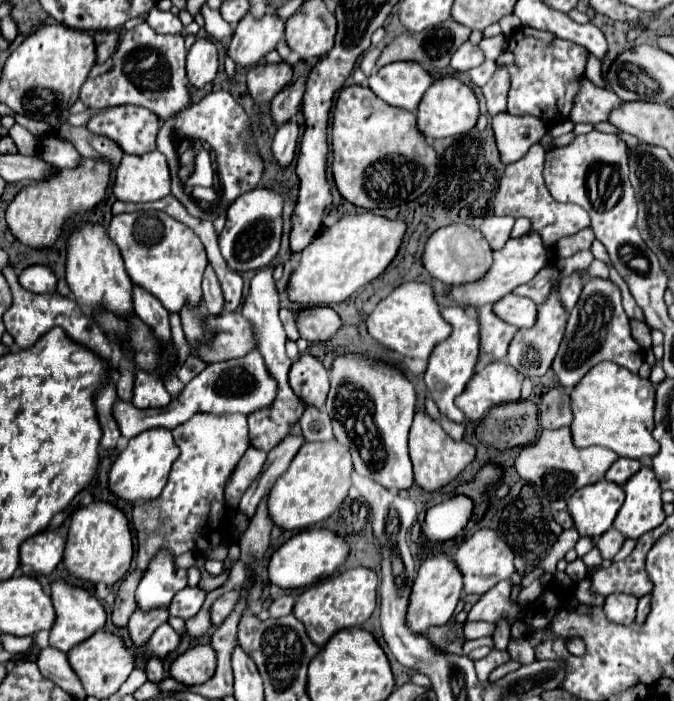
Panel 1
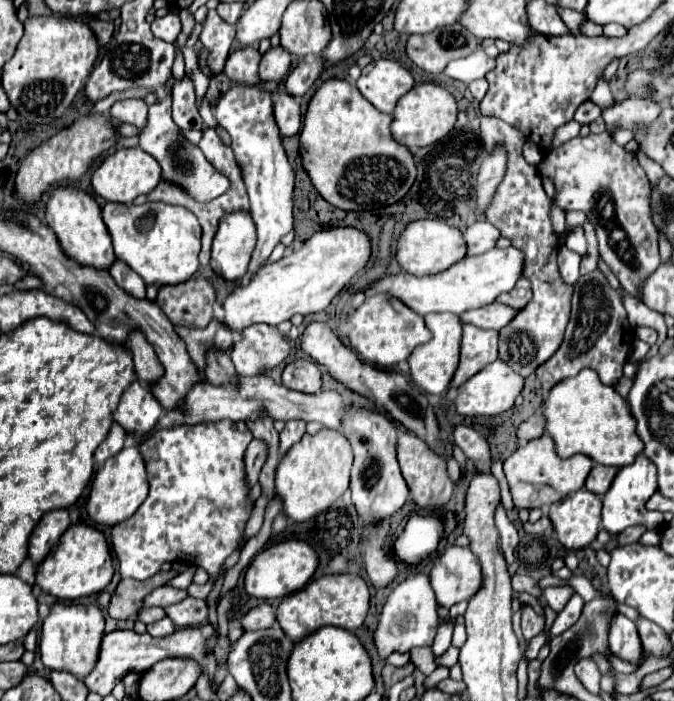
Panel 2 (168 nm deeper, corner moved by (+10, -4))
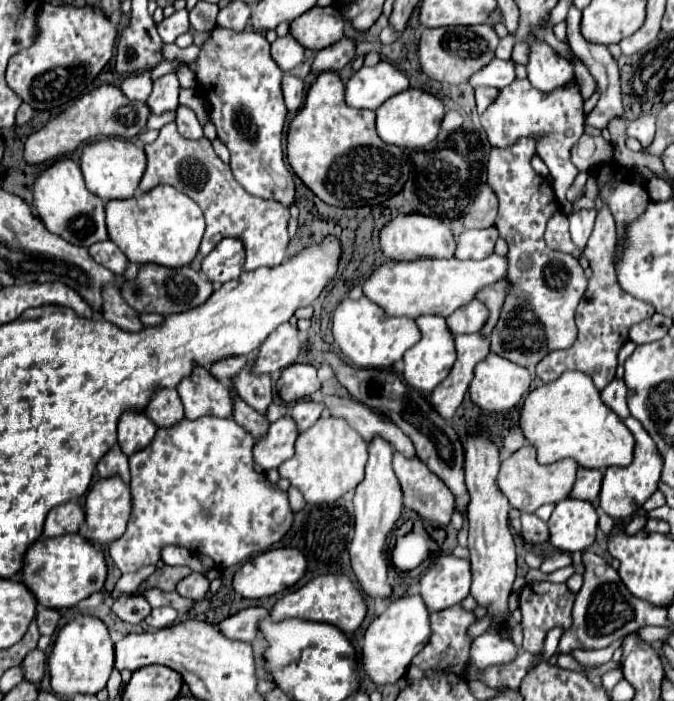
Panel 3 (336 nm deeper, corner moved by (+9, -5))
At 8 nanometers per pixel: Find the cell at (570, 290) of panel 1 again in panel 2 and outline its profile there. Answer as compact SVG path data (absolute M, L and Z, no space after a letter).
M559 250L559 272L561 272L561 278L565 280L565 284L575 284L579 280L579 262L581 262L581 256L571 252L571 250Z

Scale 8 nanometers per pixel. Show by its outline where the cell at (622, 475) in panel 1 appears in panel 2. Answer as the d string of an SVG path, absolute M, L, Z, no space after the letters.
M595 464L593 470L589 472L587 476L587 482L585 482L585 488L603 496L611 484L613 484L613 478L617 476L619 468L613 468L613 466L601 466L601 464Z

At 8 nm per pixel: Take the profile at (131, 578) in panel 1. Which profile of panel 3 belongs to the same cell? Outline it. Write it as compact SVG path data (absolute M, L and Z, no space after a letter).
M164 565L164 567L156 569L156 573L150 575L150 579L146 579L146 589L158 587L162 591L174 591L178 581L182 581L190 573L192 573L190 567L170 567L170 565Z

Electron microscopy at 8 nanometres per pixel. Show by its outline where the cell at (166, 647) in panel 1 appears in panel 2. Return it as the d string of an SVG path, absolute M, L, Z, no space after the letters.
M163 618L159 622L149 624L149 634L151 636L169 636L173 632L175 632L175 626L173 626L173 622L169 618Z

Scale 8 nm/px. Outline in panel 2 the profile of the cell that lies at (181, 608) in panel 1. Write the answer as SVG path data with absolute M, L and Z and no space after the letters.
M213 422L213 424L197 424L197 426L177 426L177 428L171 428L171 430L163 430L163 432L157 432L153 434L147 442L143 442L139 446L143 458L147 460L147 478L149 478L149 496L145 500L145 504L141 504L141 508L131 516L133 524L131 526L131 520L123 520L121 524L115 524L113 526L113 550L115 550L115 556L119 560L119 572L123 578L135 578L135 580L147 580L151 574L155 574L163 562L187 562L187 564L193 564L193 566L201 566L207 570L209 574L209 580L207 584L203 585L190 585L187 588L187 594L193 596L193 598L207 598L213 590L213 584L215 584L215 578L223 566L223 562L227 560L227 556L235 550L235 548L241 548L245 542L243 542L243 528L245 528L245 522L251 514L251 504L247 504L247 488L245 488L245 468L243 468L243 452L245 448L249 446L249 442L253 440L253 434L249 432L247 424L245 422Z

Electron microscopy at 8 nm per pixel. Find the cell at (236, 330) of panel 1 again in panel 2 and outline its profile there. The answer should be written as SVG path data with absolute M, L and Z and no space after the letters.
M253 324L241 332L241 340L233 344L229 356L235 370L243 376L265 372L277 366L289 354L287 336L271 330L267 324Z

